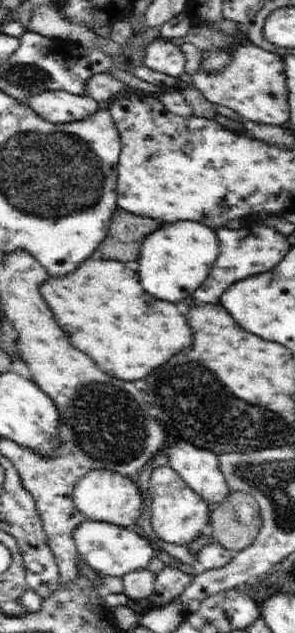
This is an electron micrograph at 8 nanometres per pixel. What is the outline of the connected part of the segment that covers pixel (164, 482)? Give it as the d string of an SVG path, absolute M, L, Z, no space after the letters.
M161 466L153 471L149 493L152 498L152 529L162 541L174 545L187 545L202 535L202 529L210 522L209 504L169 466Z

